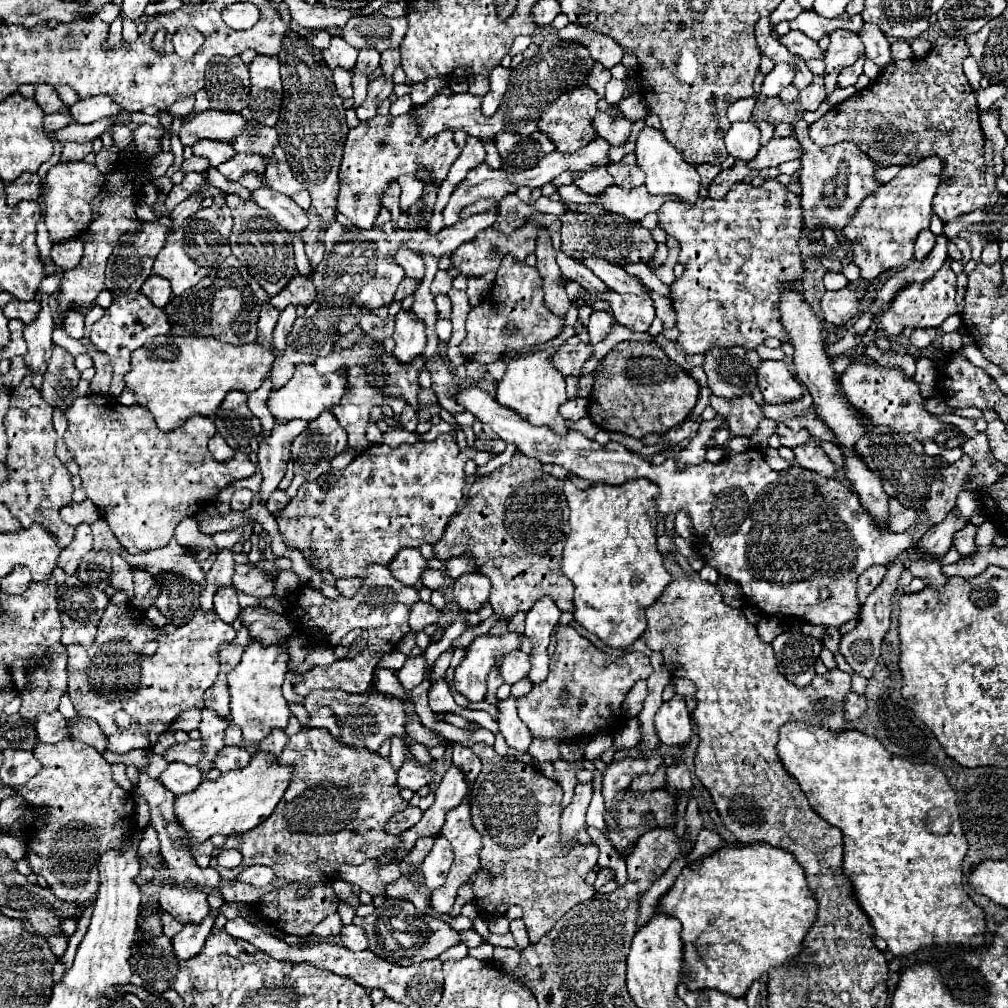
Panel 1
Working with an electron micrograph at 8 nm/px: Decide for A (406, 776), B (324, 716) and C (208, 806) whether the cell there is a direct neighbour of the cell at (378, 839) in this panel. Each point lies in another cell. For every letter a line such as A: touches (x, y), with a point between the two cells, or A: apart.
A: touches (396, 779)
B: touches (327, 730)
C: touches (277, 803)

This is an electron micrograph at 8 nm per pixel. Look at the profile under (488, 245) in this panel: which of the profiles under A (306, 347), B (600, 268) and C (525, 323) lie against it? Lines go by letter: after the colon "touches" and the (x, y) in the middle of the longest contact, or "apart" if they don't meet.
A: touches (472, 238)
B: apart
C: touches (512, 257)

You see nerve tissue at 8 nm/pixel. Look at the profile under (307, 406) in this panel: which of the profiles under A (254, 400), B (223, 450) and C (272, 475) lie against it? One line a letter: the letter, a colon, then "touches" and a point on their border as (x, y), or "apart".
A: touches (268, 408)
B: apart
C: touches (291, 419)

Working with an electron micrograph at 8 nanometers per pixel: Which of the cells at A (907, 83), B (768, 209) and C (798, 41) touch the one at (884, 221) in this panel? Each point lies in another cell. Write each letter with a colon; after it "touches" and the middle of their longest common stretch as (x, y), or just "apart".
A: touches (939, 181)
B: apart
C: apart

